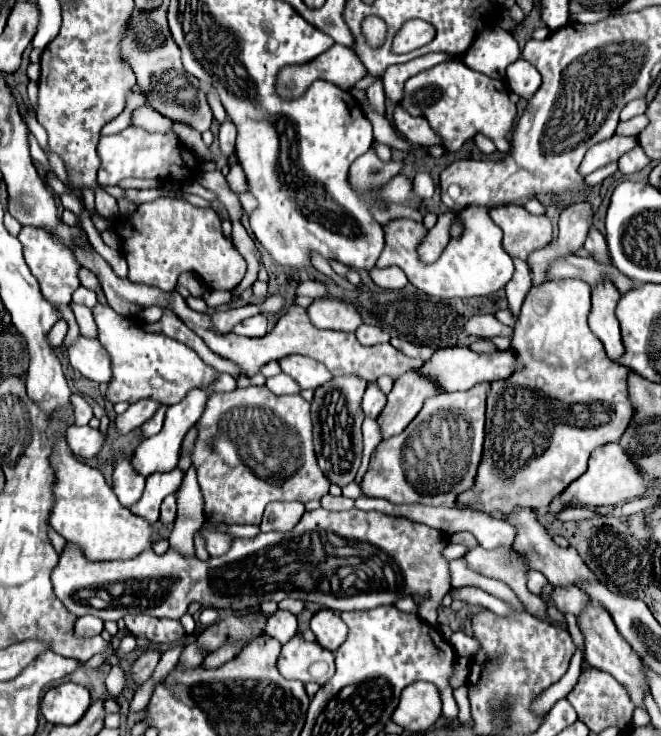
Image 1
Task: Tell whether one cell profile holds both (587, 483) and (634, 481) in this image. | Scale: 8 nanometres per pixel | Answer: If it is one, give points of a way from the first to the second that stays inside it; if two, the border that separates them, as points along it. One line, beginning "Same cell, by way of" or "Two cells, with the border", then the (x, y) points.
Same cell, by way of (611, 480)

